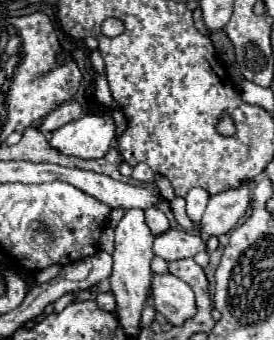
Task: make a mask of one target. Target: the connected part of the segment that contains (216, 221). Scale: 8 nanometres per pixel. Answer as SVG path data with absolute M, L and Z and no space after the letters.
M255 180L241 182L237 188L223 190L219 194L213 194L207 210L203 214L203 228L199 230L203 240L209 236L221 236L231 232L231 228L243 218L249 202L251 202L251 190L255 186Z

